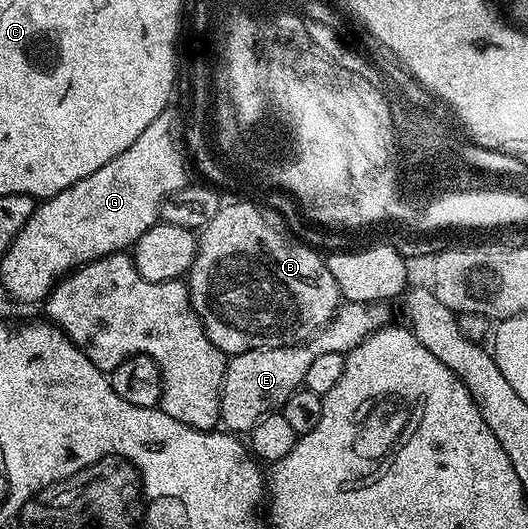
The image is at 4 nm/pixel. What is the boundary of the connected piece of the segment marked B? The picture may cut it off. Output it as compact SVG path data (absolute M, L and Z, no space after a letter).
M235 201L232 205L223 203L217 215L210 219L209 223L201 229L197 240L199 246L195 252L195 258L190 269L185 274L185 284L187 292L191 295L191 306L199 321L203 324L203 329L209 335L213 347L217 347L224 355L234 355L244 353L250 349L267 349L269 347L281 347L282 345L301 345L311 340L315 334L320 333L331 320L334 319L335 313L339 310L341 298L339 288L333 275L329 271L324 254L318 253L315 249L310 249L303 241L294 241L287 234L287 225L271 209L262 209L259 205L254 205L251 201Z

